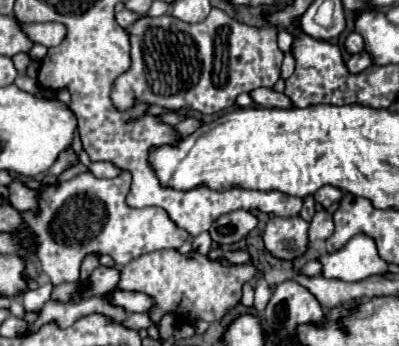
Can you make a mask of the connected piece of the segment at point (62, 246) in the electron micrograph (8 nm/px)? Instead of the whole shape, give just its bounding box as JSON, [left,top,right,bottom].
[18,171,188,285]

